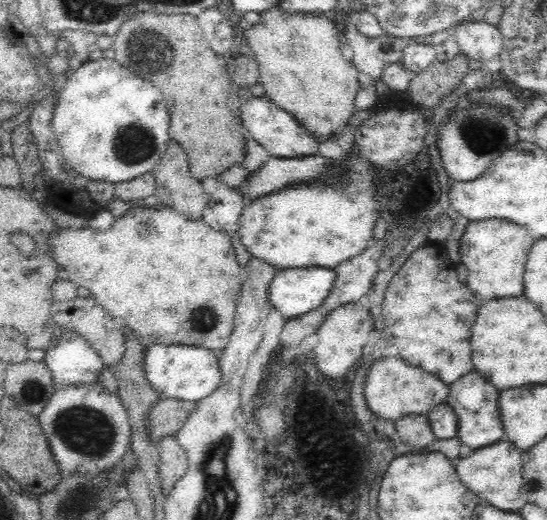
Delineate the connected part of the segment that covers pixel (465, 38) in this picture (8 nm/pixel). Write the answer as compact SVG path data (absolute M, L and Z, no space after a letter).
M466 20L454 29L454 39L461 53L468 59L485 62L500 60L503 38L496 26L483 20Z

